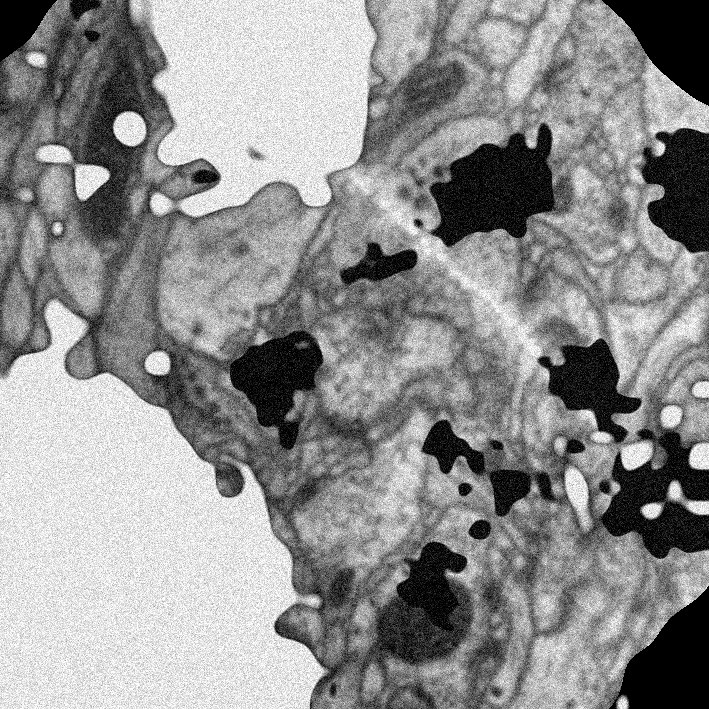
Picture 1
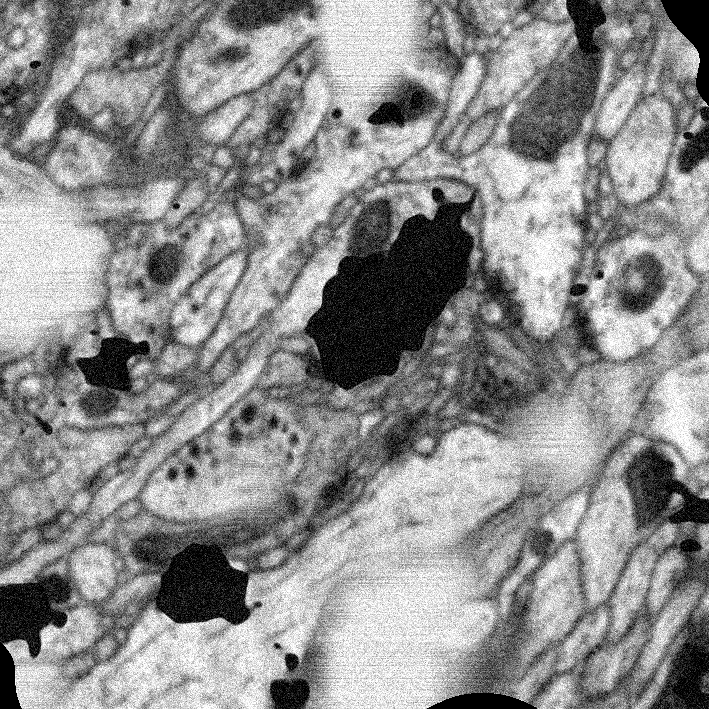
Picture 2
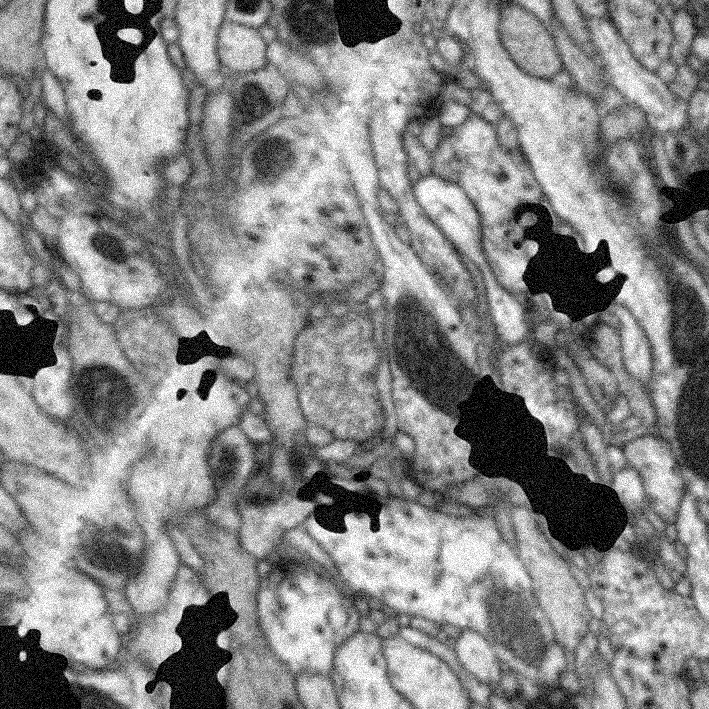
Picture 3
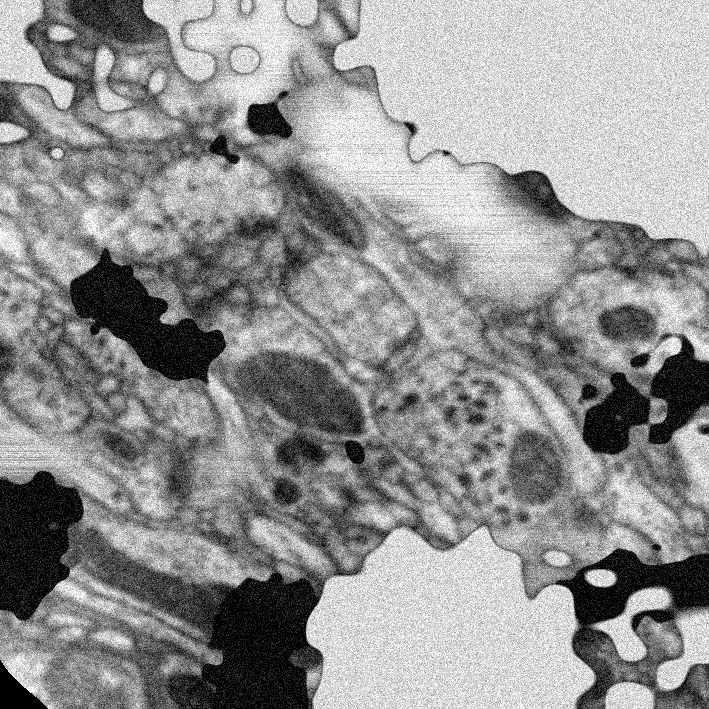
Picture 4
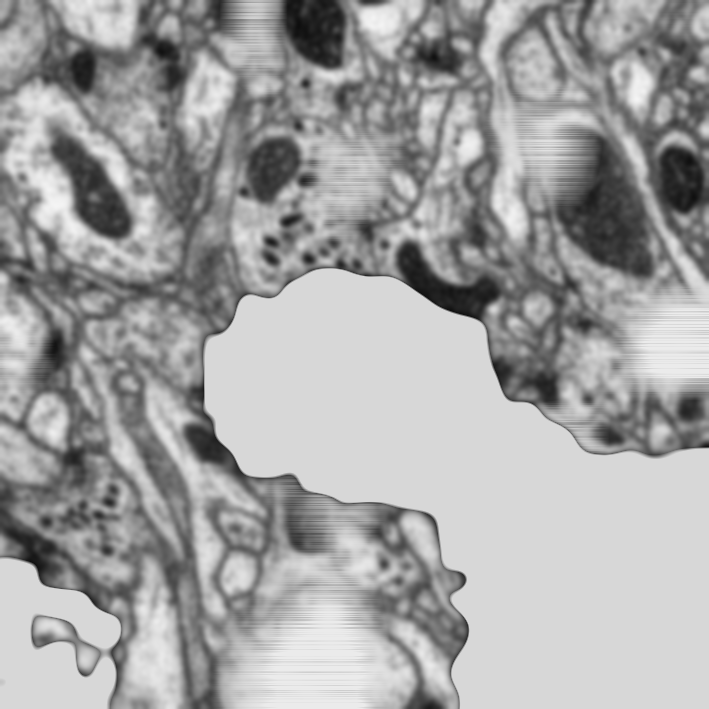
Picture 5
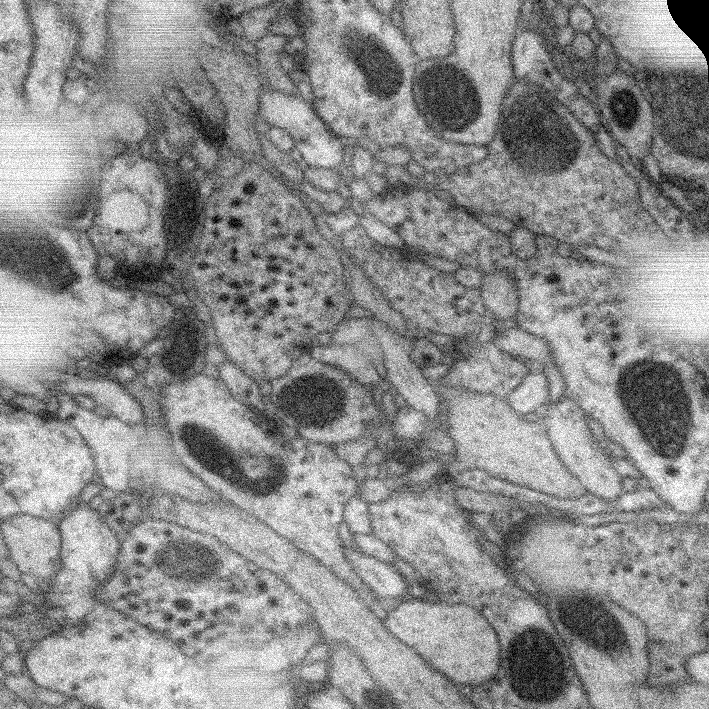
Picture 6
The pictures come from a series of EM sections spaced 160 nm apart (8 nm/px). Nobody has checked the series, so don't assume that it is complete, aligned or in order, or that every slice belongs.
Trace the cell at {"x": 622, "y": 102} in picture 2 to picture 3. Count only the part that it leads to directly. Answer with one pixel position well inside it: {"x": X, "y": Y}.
{"x": 474, "y": 653}

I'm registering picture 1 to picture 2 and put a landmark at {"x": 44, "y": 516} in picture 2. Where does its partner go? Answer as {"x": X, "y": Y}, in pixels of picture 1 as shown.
{"x": 559, "y": 68}

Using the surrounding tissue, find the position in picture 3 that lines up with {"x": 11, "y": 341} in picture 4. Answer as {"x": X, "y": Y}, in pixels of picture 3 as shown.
{"x": 636, "y": 550}

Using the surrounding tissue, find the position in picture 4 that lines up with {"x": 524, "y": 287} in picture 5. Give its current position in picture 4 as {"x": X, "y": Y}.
{"x": 254, "y": 507}

